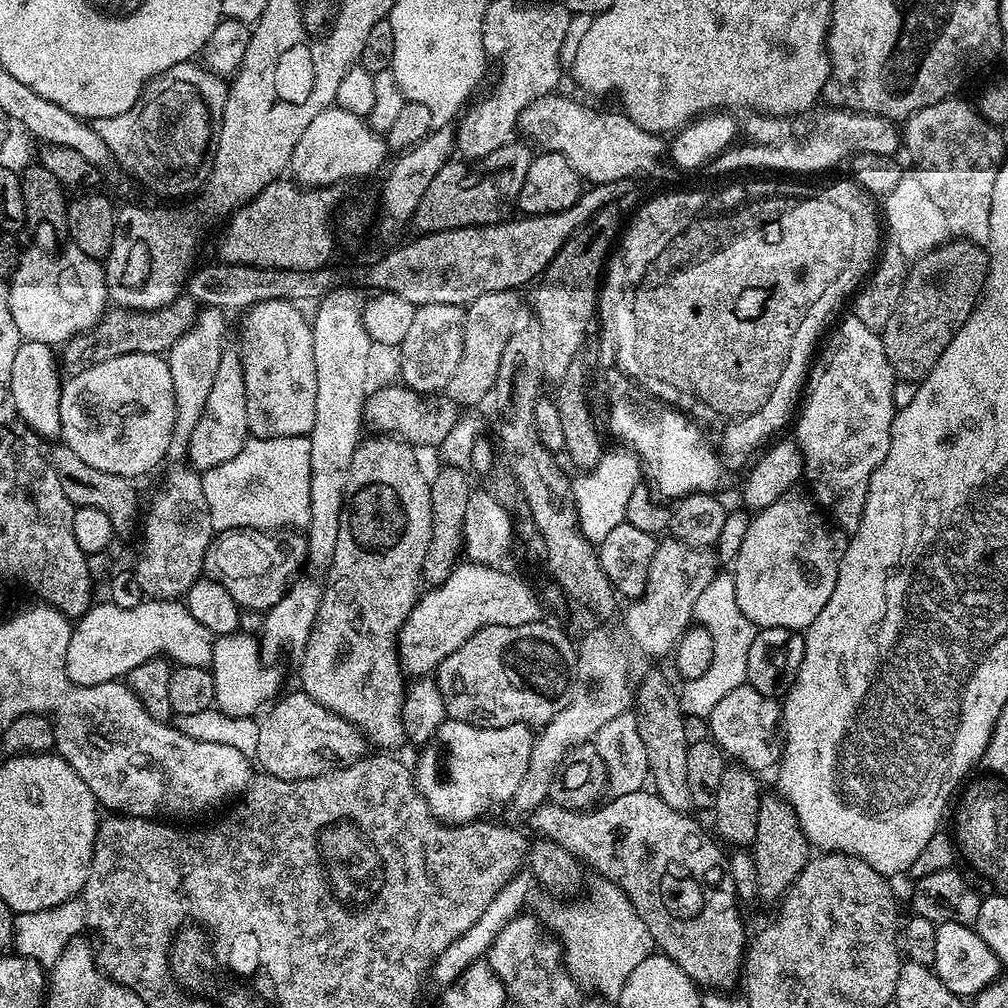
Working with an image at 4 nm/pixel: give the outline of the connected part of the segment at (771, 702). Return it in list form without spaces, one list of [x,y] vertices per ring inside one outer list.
[[[747,682],[738,685],[737,688],[732,688],[730,694],[726,694],[726,698],[722,698],[722,702],[718,702],[718,706],[712,708],[711,714],[706,717],[706,724],[712,731],[711,739],[719,746],[725,757],[743,764],[751,772],[763,774],[768,767],[771,769],[780,757],[782,748],[778,743],[778,729],[782,724],[781,705],[771,696],[758,694],[758,690],[754,690]]]

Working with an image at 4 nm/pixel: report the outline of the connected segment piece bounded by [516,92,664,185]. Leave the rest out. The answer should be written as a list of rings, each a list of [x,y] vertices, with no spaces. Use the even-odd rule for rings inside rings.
[[[551,92],[549,94],[545,94],[543,98],[537,98],[531,104],[526,106],[520,112],[517,119],[517,129],[519,133],[522,132],[526,137],[524,137],[529,143],[532,143],[535,147],[540,146],[541,151],[544,152],[554,152],[558,153],[563,159],[567,162],[567,164],[575,170],[576,174],[580,176],[581,179],[588,181],[589,183],[600,184],[600,183],[608,183],[612,181],[620,181],[620,180],[632,180],[632,177],[642,174],[644,172],[650,172],[656,169],[660,162],[660,152],[664,150],[664,144],[662,146],[660,140],[661,137],[657,133],[646,132],[642,130],[637,124],[633,123],[631,119],[627,115],[623,113],[623,111],[615,110],[616,112],[598,112],[592,108],[588,108],[582,104],[580,104],[576,100],[572,100],[566,96],[558,95],[558,92]]]

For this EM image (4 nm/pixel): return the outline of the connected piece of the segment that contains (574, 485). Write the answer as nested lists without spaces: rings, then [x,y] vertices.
[[[605,451],[593,468],[571,481],[571,499],[578,525],[585,539],[591,542],[604,540],[614,526],[625,523],[626,502],[630,493],[642,483],[642,465],[631,451],[628,452]]]

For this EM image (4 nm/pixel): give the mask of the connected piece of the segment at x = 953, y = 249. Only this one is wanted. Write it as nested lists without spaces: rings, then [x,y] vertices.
[[[959,238],[927,252],[909,267],[901,297],[882,331],[884,353],[901,381],[923,380],[938,358],[942,358],[942,350],[950,346],[950,338],[972,315],[987,271],[987,251],[979,244]]]

